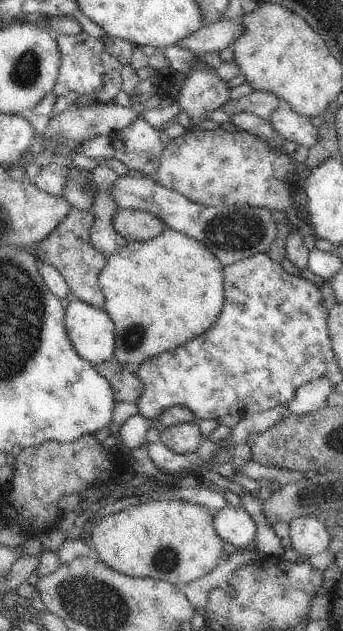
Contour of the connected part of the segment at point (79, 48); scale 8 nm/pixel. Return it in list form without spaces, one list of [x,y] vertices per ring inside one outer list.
[[[85,32],[75,36],[56,36],[56,41],[60,52],[61,66],[53,89],[55,96],[58,98],[66,91],[76,91],[80,95],[80,100],[83,101],[92,100],[104,104],[114,101],[123,82],[122,66],[107,52],[105,43]]]

